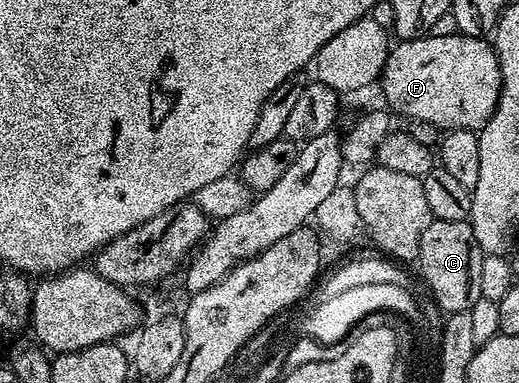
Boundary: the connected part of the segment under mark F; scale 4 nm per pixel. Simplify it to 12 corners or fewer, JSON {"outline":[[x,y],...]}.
{"outline":[[428,33],[387,51],[386,105],[478,132],[503,87],[486,37]]}

